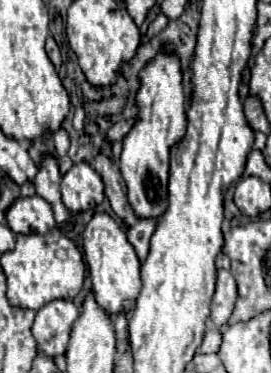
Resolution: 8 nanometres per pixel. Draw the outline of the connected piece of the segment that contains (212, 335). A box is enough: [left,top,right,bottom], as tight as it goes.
[199,328,221,354]

